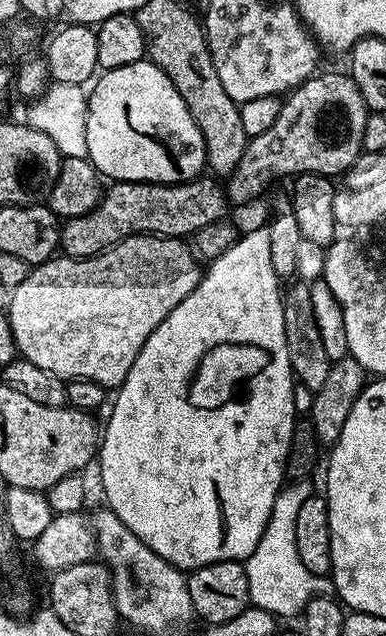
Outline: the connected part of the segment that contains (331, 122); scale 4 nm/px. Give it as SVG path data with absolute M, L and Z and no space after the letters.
M328 71L304 80L281 102L274 125L270 125L266 133L249 138L242 161L238 161L234 173L227 176L227 202L248 203L258 198L267 189L268 182L279 175L343 176L364 150L362 133L369 114L351 74Z

